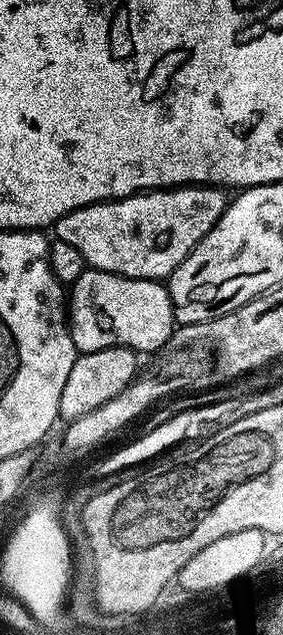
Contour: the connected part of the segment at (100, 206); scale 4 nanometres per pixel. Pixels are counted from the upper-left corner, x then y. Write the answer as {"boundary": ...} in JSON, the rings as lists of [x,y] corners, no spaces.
{"boundary":[[[212,184],[155,188],[71,210],[57,220],[55,236],[67,246],[75,246],[90,268],[127,278],[164,281],[219,222],[226,203],[226,189]]]}

